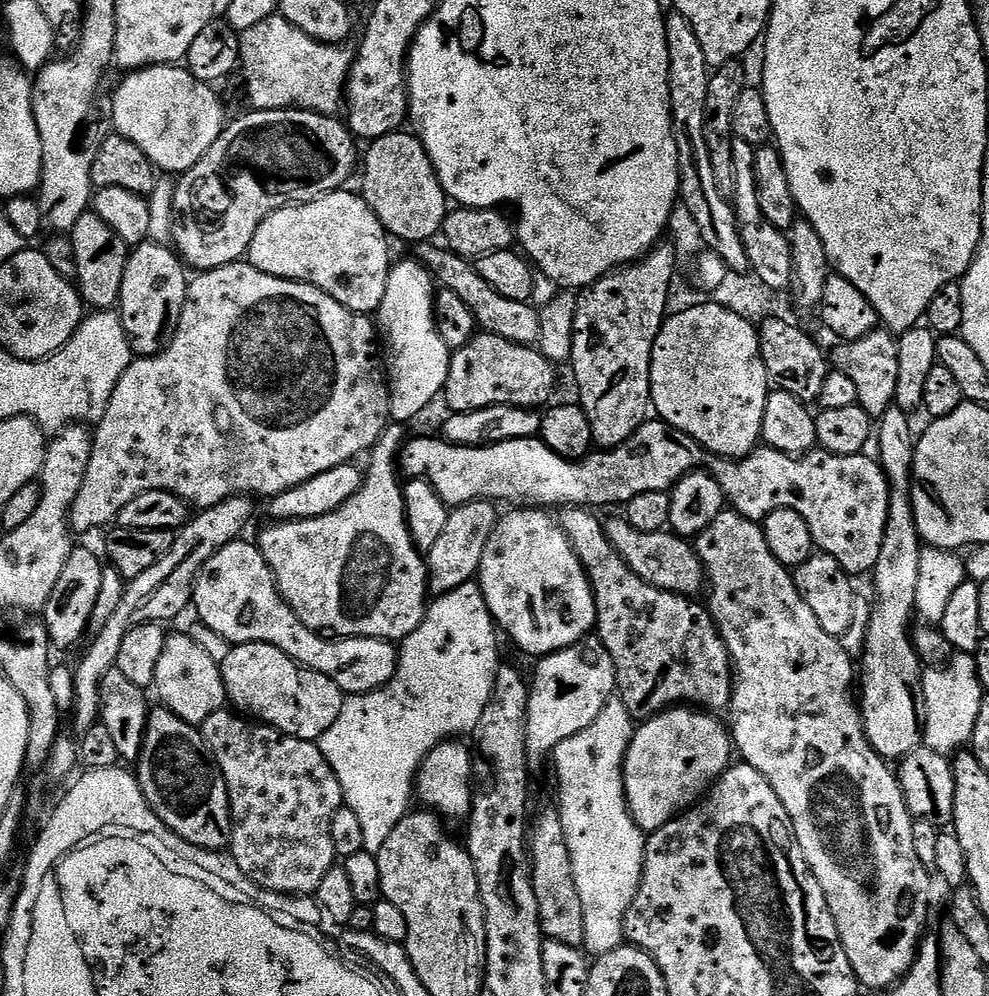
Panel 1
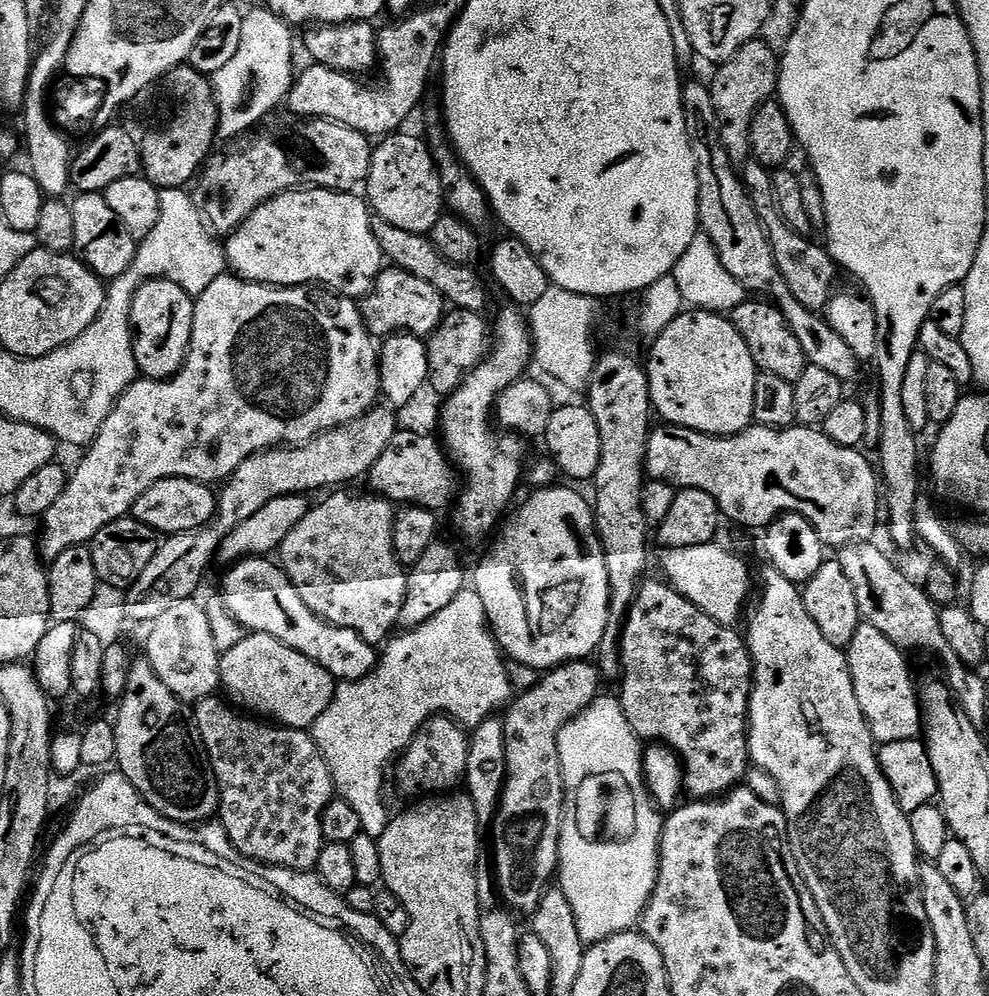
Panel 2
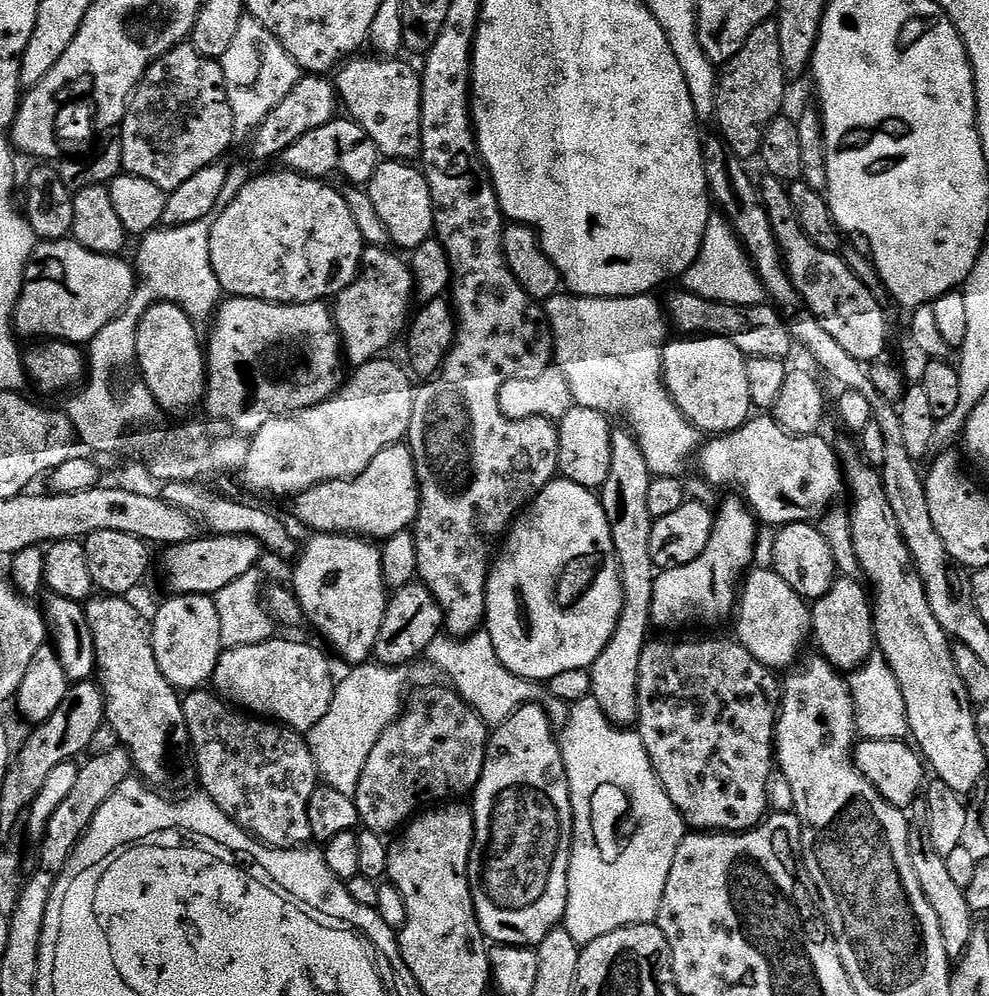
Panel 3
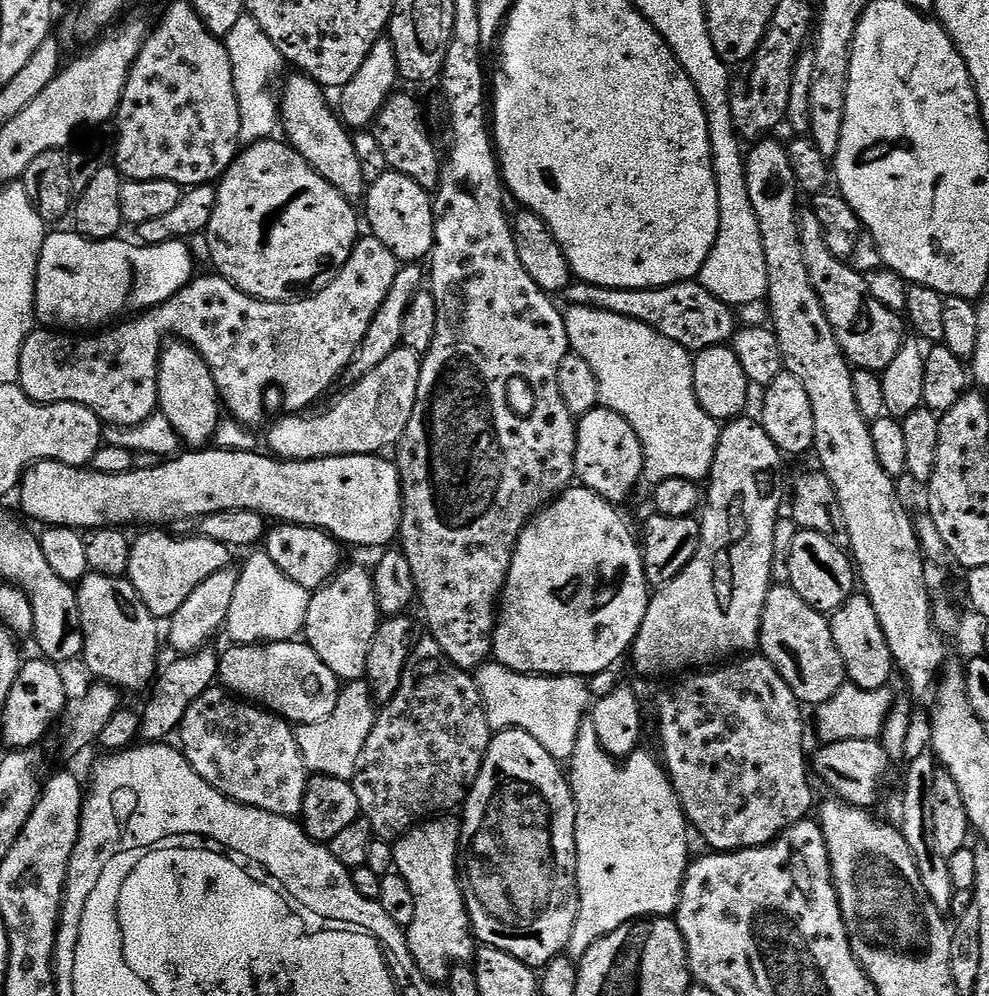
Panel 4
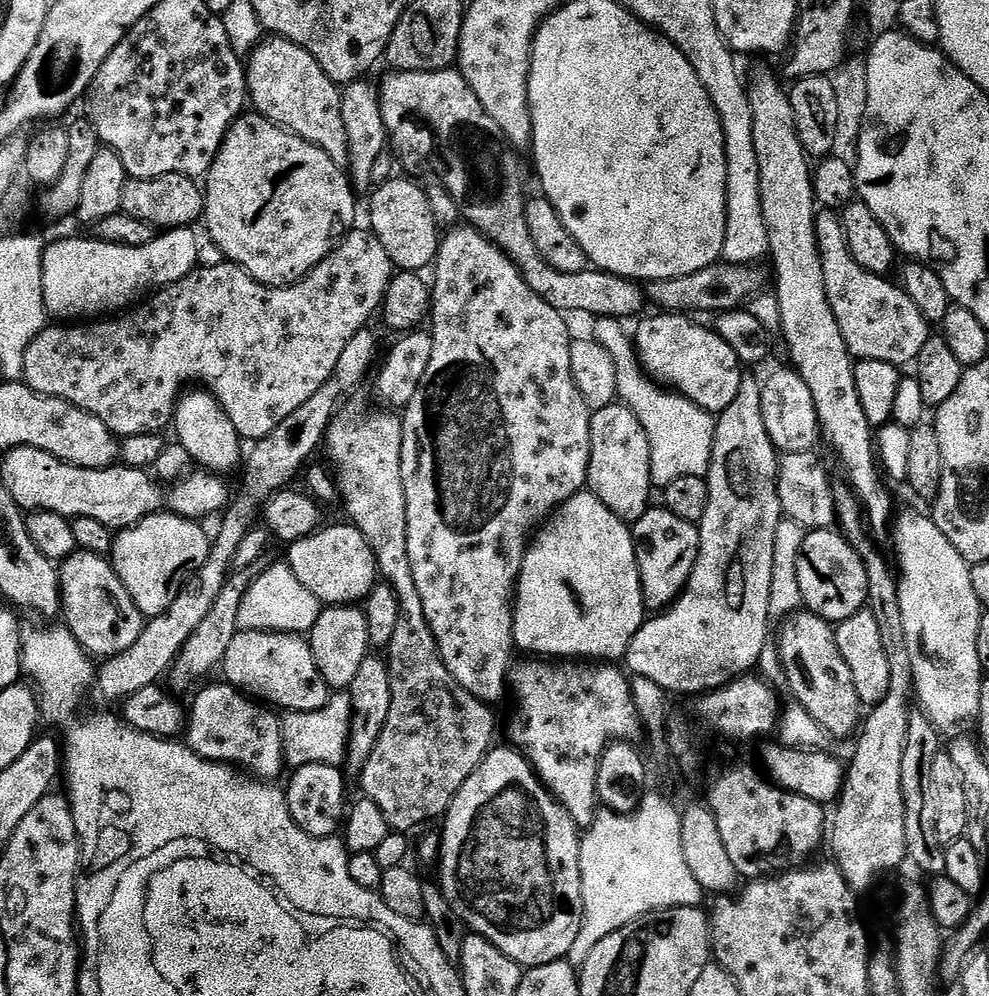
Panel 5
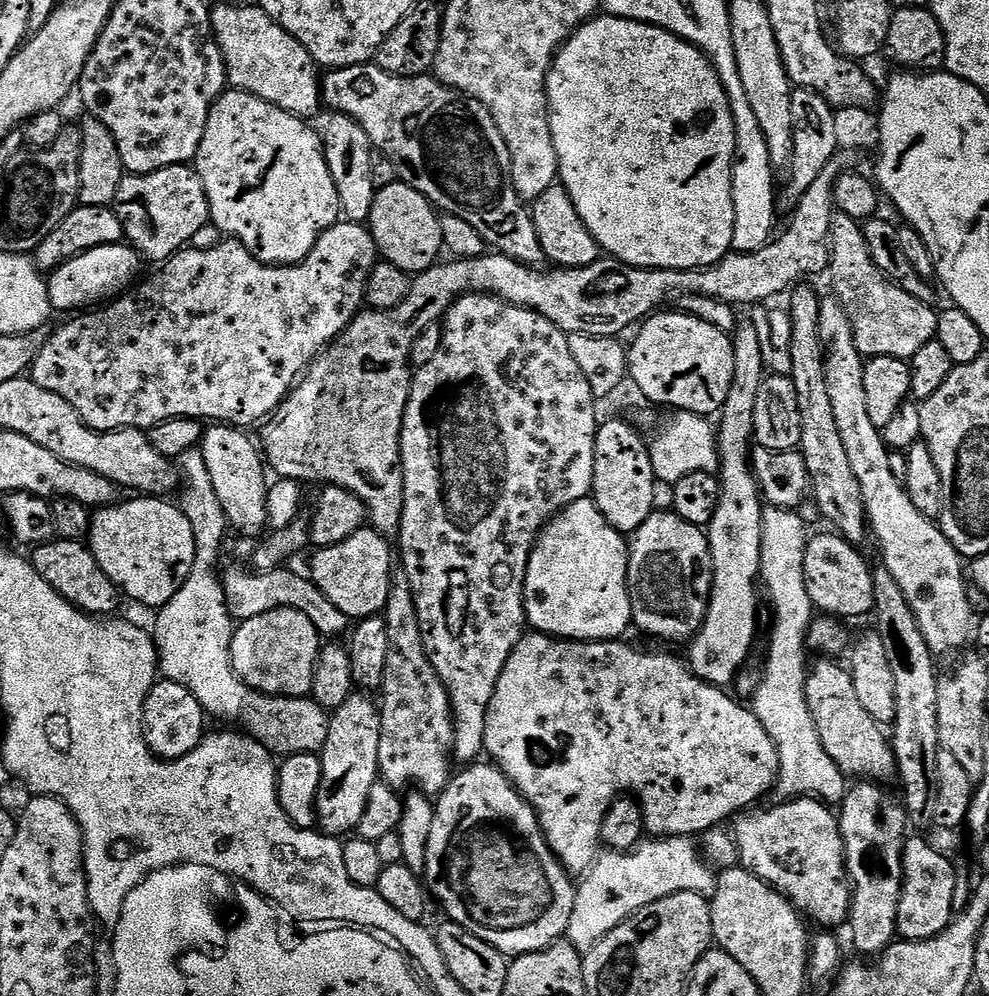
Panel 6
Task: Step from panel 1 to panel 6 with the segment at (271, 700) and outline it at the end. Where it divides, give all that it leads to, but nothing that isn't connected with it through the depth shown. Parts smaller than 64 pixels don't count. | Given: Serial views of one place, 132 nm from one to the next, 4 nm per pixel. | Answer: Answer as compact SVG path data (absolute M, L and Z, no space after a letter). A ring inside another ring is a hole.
M278 608L273 612L262 614L251 622L244 622L233 631L232 634L232 665L238 674L238 678L242 682L246 682L246 686L250 686L259 692L265 692L267 696L302 696L307 697L312 690L312 683L314 682L314 674L316 673L316 662L320 658L320 649L322 647L322 637L319 630L317 630L306 614L294 608Z

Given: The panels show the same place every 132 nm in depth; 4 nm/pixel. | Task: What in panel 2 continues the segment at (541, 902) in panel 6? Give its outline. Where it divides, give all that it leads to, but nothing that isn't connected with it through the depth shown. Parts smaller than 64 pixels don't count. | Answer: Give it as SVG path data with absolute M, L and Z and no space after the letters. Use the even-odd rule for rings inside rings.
M592 662L561 664L560 667L551 669L545 675L548 677L538 681L529 692L524 692L521 696L519 693L507 709L508 716L503 717L508 778L504 781L504 792L500 795L500 807L494 817L494 825L496 824L494 880L498 885L499 895L500 892L504 895L503 903L517 913L535 913L545 892L553 887L560 870L560 839L566 827L566 821L564 821L566 781L564 767L560 765L558 738L561 730L577 714L591 706L597 696L601 695L602 673L595 663L588 663Z

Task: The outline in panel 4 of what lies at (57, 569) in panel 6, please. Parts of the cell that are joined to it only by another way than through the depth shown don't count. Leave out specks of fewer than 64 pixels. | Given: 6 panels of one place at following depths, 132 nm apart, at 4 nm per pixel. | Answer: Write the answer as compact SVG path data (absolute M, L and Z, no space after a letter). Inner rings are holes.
M89 571L75 585L80 630L84 635L82 664L97 681L110 684L121 693L140 692L153 683L156 666L157 617L146 610L140 595L127 578L103 576Z

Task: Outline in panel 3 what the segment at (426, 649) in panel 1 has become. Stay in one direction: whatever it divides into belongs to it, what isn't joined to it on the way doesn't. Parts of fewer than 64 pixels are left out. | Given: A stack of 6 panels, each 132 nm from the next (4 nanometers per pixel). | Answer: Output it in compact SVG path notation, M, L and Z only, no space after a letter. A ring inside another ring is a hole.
M481 630L463 638L441 635L428 647L427 659L432 659L436 668L441 668L449 676L451 687L460 693L461 698L483 718L485 724L495 726L506 722L523 704L539 701L539 683L515 676L498 658L492 645L490 634ZM379 662L361 664L349 672L352 673L344 681L336 684L330 710L311 728L306 739L323 783L352 794L362 778L362 766L366 766L366 758L374 750L374 742L400 717L405 673L399 668L385 668Z

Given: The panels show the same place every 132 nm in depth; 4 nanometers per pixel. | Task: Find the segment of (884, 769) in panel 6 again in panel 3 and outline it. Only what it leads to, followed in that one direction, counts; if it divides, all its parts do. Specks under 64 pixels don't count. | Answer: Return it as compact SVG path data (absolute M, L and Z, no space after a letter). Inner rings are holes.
M756 566L747 573L746 583L738 596L735 620L735 639L746 650L750 650L750 654L754 654L758 662L773 670L791 669L801 659L800 651L807 640L809 643L812 630L809 601L799 596L790 582L786 582L786 578L782 578L768 566Z

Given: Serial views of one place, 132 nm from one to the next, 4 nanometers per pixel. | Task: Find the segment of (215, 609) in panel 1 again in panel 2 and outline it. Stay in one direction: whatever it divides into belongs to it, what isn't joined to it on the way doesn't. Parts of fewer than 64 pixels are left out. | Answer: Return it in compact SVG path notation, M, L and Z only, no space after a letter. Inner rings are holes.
M249 558L229 567L224 576L224 602L222 608L249 633L261 632L278 638L286 646L306 654L322 666L337 682L361 680L376 668L378 652L354 630L327 624L306 606L296 584L284 573L279 563L268 558Z

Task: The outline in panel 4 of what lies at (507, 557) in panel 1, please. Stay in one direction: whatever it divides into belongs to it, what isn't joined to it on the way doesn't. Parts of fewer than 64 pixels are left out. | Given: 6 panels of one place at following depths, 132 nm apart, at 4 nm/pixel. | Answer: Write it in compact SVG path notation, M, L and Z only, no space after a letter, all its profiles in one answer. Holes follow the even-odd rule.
M572 486L559 493L551 504L540 509L520 532L516 549L512 551L512 561L508 577L504 583L504 590L500 593L498 611L496 613L496 626L492 633L492 656L495 663L506 666L515 672L527 672L537 676L583 676L593 678L599 672L607 670L611 664L616 664L620 659L625 659L626 653L631 649L636 640L640 623L643 620L646 605L646 581L644 578L644 557L641 545L632 537L628 524L619 516L617 505L609 500L603 500L589 488Z

